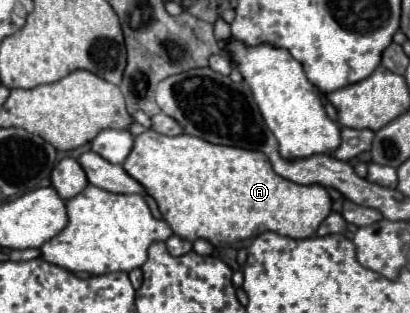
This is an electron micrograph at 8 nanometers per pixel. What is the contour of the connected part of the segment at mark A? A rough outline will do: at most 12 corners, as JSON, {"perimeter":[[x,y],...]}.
{"perimeter":[[153,129],[123,169],[175,235],[315,235],[325,187],[265,153]]}

